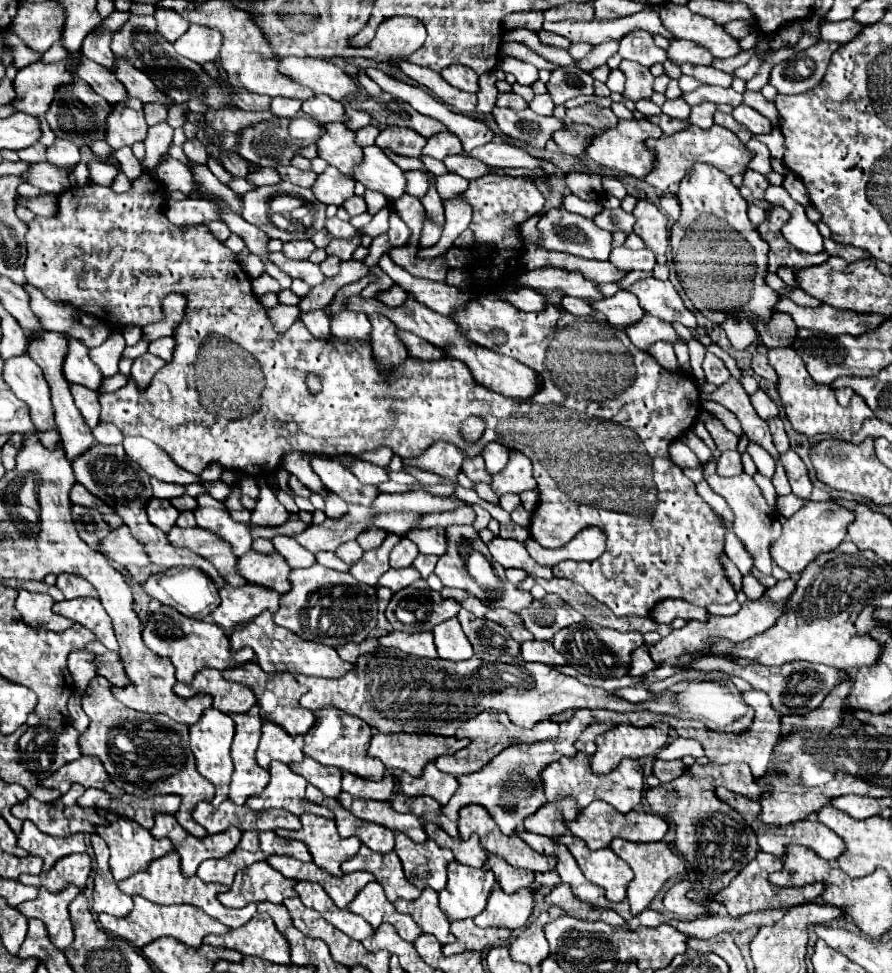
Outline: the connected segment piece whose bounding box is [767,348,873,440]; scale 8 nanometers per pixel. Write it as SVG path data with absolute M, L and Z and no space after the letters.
M793 348L767 350L767 358L769 358L769 364L779 374L779 394L781 394L781 402L787 412L787 418L793 424L793 428L797 432L805 434L807 438L811 438L815 434L831 434L837 440L849 440L861 428L863 420L873 416L871 408L865 404L865 400L859 394L853 394L851 402L847 406L841 406L837 402L835 390L831 386L823 386L823 384L817 384L815 380L811 380L803 360L799 358L799 354Z

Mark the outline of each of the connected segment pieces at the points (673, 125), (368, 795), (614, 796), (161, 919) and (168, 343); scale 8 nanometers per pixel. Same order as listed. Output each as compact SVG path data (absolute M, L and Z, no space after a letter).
M659 114L659 116L651 116L651 122L659 124L659 128L663 128L663 134L665 136L671 136L671 134L677 134L685 128L689 128L689 120L675 120L675 118L669 118L665 114Z
M387 772L383 776L383 780L379 782L371 782L371 780L363 780L359 776L351 776L351 774L343 774L343 792L349 792L355 798L363 798L363 800L389 800L395 788L395 778L391 776L391 772Z
M577 754L575 758L561 758L553 764L549 764L543 770L543 788L545 788L545 796L547 800L561 800L563 796L573 798L579 808L589 806L593 800L603 800L607 804L611 804L615 810L619 810L621 814L627 814L641 802L641 790L643 790L643 770L639 766L637 760L625 758L623 764L617 764L617 768L609 774L593 774L587 762L587 756Z
M133 896L133 900L135 900L135 908L129 916L115 918L115 916L109 916L109 914L99 914L99 922L101 922L101 926L107 934L111 934L113 938L129 940L137 948L143 948L143 946L147 946L153 940L163 938L163 936L173 936L175 940L187 944L189 948L199 948L207 934L225 934L225 932L229 932L229 928L225 924L221 924L219 920L207 916L205 912L199 912L199 908L191 908L189 904L157 906L157 904L151 904L149 900L143 900L141 896Z
M169 336L169 338L159 338L159 340L153 340L153 342L149 344L149 352L155 354L155 356L159 356L159 358L163 358L165 362L171 360L173 348L175 348L173 336Z

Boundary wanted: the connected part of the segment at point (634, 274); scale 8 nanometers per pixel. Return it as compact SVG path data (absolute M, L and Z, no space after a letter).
M641 270L631 271L627 274L627 276L625 276L625 278L623 278L623 280L620 280L616 284L622 289L627 289L635 281L652 277L652 275L653 275L652 271L641 271Z

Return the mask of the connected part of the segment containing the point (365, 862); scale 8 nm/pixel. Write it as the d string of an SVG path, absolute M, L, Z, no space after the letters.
M361 846L359 852L345 860L341 864L341 870L345 874L349 872L357 872L357 870L365 870L377 876L377 882L385 888L385 896L389 902L397 902L397 900L415 900L421 896L421 890L415 888L413 884L409 884L409 880L403 874L401 868L401 860L395 852L389 854L379 854L369 850L367 846Z

